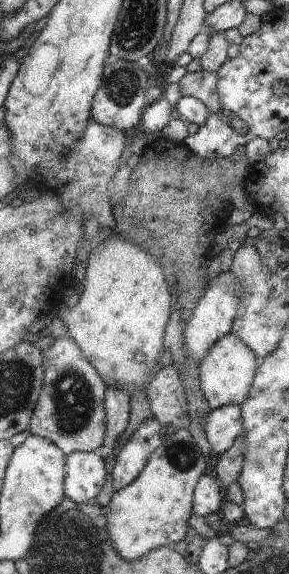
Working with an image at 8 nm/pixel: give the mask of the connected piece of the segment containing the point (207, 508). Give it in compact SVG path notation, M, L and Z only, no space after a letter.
M213 473L202 475L193 492L194 516L205 518L210 514L220 513L221 502L221 486L216 476Z

